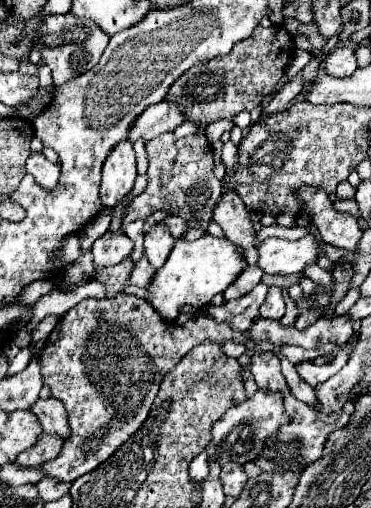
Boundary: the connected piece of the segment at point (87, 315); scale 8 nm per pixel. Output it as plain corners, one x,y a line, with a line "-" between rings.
118,293
112,299
84,299
72,307
62,321
54,327
54,333
46,339
42,351
42,377
50,385
50,395
60,399
68,413
70,437
66,439
60,455
46,465
38,465
48,477
72,483
80,475
96,469
106,461
148,417
150,405
158,393
162,377
178,365
178,361
202,341
236,341
246,345
248,341
270,341
272,345
300,345
304,349
318,349
326,343
344,345
354,333
354,321
340,315
336,319
322,317
306,331
298,331
294,325
282,325
280,321
258,319
254,329
238,333
224,323
216,323
206,315
184,327
164,323
152,305
136,295

